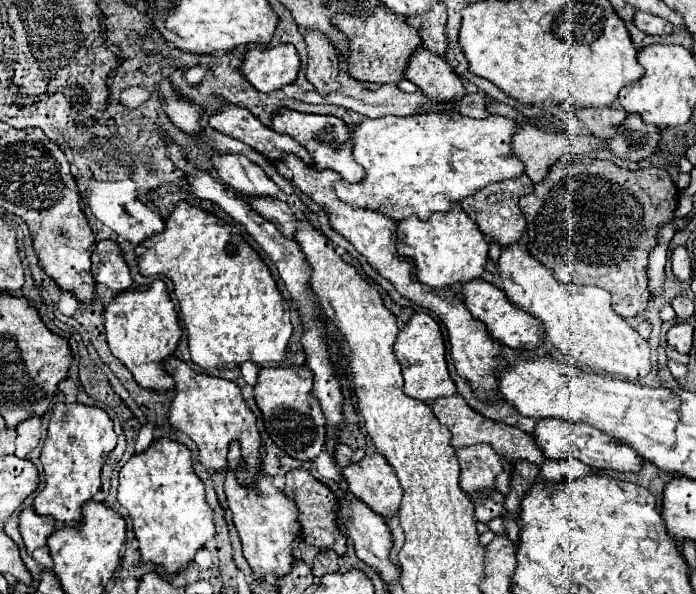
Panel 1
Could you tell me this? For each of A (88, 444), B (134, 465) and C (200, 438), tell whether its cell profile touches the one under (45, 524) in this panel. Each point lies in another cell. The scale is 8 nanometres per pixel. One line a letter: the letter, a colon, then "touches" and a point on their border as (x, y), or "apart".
A: touches (41, 514)
B: apart
C: apart

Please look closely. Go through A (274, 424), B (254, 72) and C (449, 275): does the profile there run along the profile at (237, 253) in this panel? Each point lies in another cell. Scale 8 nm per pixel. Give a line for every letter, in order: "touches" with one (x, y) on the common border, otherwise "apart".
A: touches (270, 365)
B: apart
C: apart

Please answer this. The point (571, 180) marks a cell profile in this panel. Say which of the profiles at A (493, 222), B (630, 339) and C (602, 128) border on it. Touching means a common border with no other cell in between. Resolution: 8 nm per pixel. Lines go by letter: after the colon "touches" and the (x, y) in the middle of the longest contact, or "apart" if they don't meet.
A: touches (521, 210)
B: touches (572, 283)
C: apart

